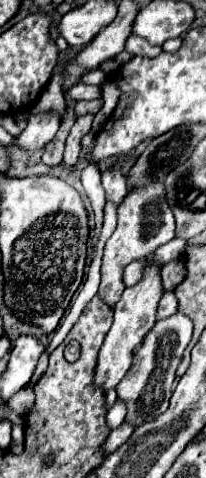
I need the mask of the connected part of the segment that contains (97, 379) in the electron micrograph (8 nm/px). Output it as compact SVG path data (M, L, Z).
M148 256L146 260L148 260L148 268L144 272L144 278L136 286L126 288L122 298L114 306L114 324L112 324L110 332L106 334L106 340L104 340L100 356L98 356L98 364L96 364L96 370L94 370L92 384L94 384L94 388L100 386L104 392L108 392L110 388L116 388L116 384L126 376L126 372L132 366L134 348L144 340L144 336L154 326L156 306L162 298L164 286L162 286L162 280L160 280L160 266L152 260L152 256Z

